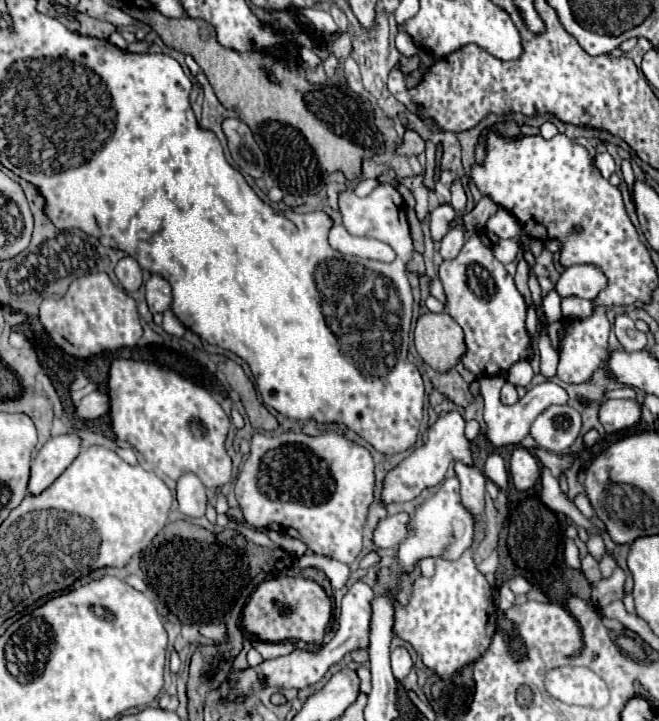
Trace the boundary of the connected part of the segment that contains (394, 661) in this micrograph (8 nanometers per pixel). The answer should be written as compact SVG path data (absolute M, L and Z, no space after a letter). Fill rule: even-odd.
M397 648L391 652L391 670L393 670L393 676L401 682L405 680L405 676L409 674L413 662L411 662L411 656L405 648Z

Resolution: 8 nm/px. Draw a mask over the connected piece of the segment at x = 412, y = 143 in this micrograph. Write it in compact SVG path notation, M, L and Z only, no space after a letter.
M405 130L405 136L395 150L397 154L405 154L405 156L419 156L421 152L425 152L425 140L415 130Z

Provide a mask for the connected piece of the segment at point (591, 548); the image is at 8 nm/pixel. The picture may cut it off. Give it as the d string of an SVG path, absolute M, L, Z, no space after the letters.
M588 533L588 540L586 545L587 545L588 552L597 561L599 561L606 552L606 547L603 538L600 535L592 535L591 533Z

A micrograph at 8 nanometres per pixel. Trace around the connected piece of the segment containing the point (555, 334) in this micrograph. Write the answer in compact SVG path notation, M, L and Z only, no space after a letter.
M561 320L547 324L545 334L549 336L549 340L551 340L551 344L553 344L553 348L555 348L555 350L557 350L557 348L561 348Z

